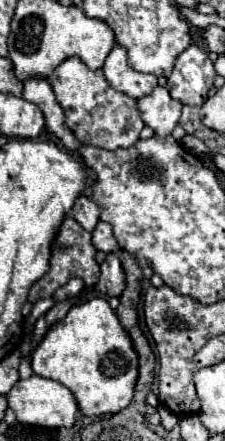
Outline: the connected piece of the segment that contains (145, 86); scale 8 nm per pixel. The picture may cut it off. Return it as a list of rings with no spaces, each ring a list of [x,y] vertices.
[[[115,45],[103,65],[103,71],[105,71],[105,79],[107,83],[133,97],[133,99],[139,99],[139,97],[145,97],[149,95],[155,87],[157,87],[157,77],[151,75],[151,73],[139,73],[135,69],[129,67],[127,63],[127,49],[123,49],[123,45]]]

